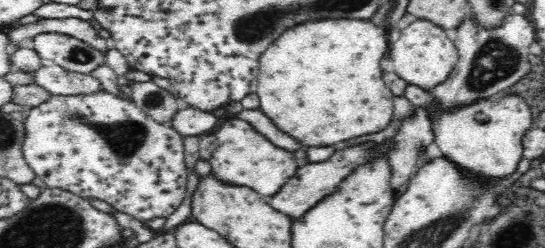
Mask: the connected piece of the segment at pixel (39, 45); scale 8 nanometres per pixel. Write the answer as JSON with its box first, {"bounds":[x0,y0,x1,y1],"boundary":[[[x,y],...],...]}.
{"bounds":[34,35,105,74],"boundary":[[[35,35],[34,50],[45,64],[57,64],[67,71],[89,74],[105,64],[105,53],[70,35]]]}

